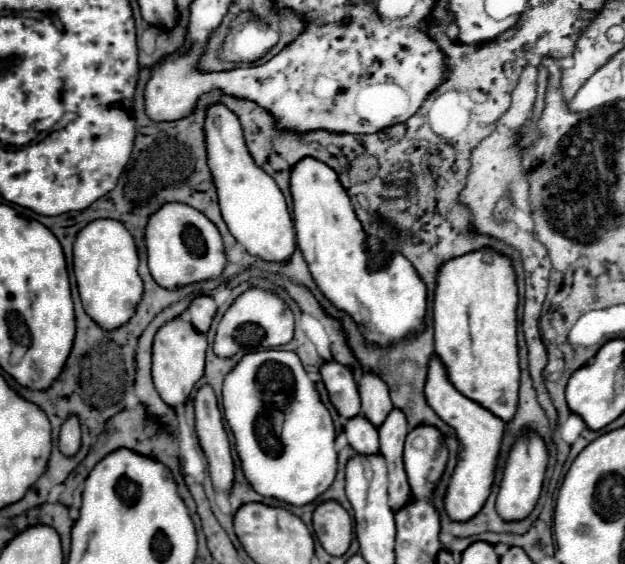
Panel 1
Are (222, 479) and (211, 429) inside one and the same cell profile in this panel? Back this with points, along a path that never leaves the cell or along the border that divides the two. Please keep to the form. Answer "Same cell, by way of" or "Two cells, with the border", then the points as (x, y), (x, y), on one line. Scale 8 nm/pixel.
Same cell, by way of (212, 455)

